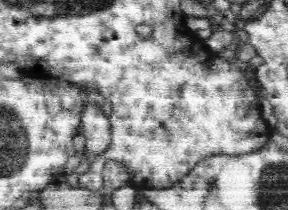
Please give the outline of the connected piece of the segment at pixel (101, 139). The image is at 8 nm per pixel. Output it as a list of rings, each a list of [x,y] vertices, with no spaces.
[[[84,102],[86,107],[81,115],[80,133],[86,137],[88,155],[103,153],[111,141],[110,121],[107,115],[95,103]]]

